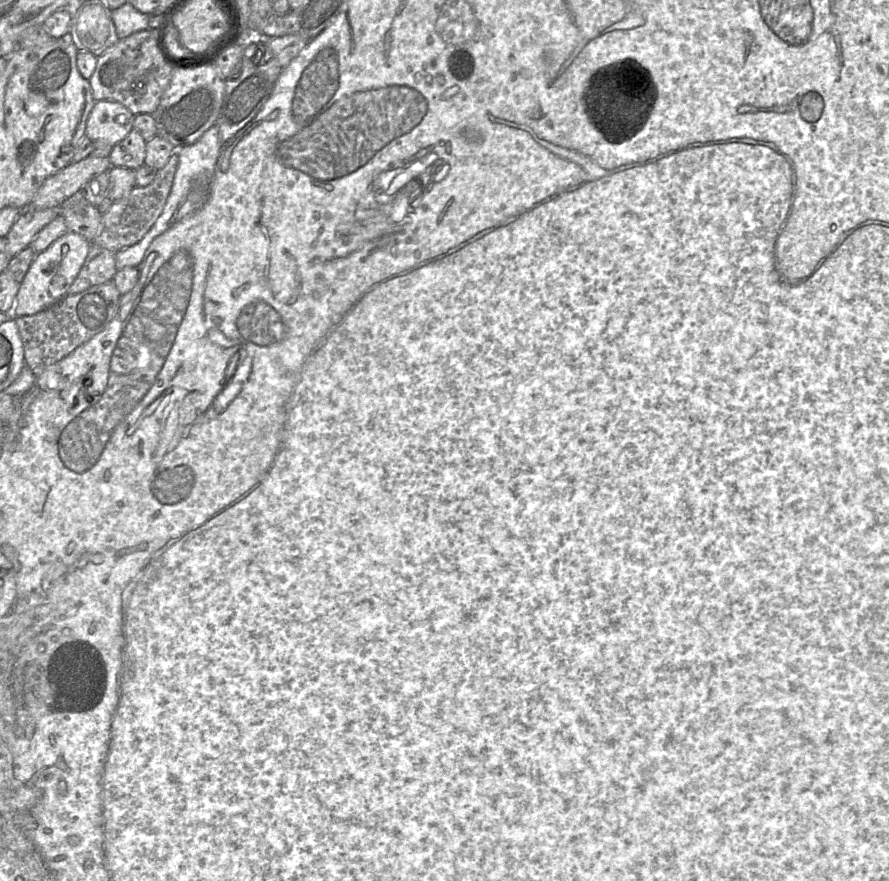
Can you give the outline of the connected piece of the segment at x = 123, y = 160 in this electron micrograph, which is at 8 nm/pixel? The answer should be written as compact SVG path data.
M131 132L119 143L113 146L109 155L111 166L137 169L145 165L146 142L139 132Z

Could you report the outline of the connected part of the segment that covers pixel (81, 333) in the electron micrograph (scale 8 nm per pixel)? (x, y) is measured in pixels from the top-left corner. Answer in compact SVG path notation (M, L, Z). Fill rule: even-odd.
M112 280L77 294L67 294L56 304L34 315L16 317L24 347L25 364L35 377L100 333L118 313L120 296Z

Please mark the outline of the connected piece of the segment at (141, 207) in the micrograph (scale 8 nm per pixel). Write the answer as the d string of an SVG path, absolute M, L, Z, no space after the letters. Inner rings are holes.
M175 150L168 163L157 171L151 184L145 187L134 187L127 196L113 202L110 209L102 214L101 233L89 242L113 253L138 243L161 215L170 194L177 167L178 155Z

